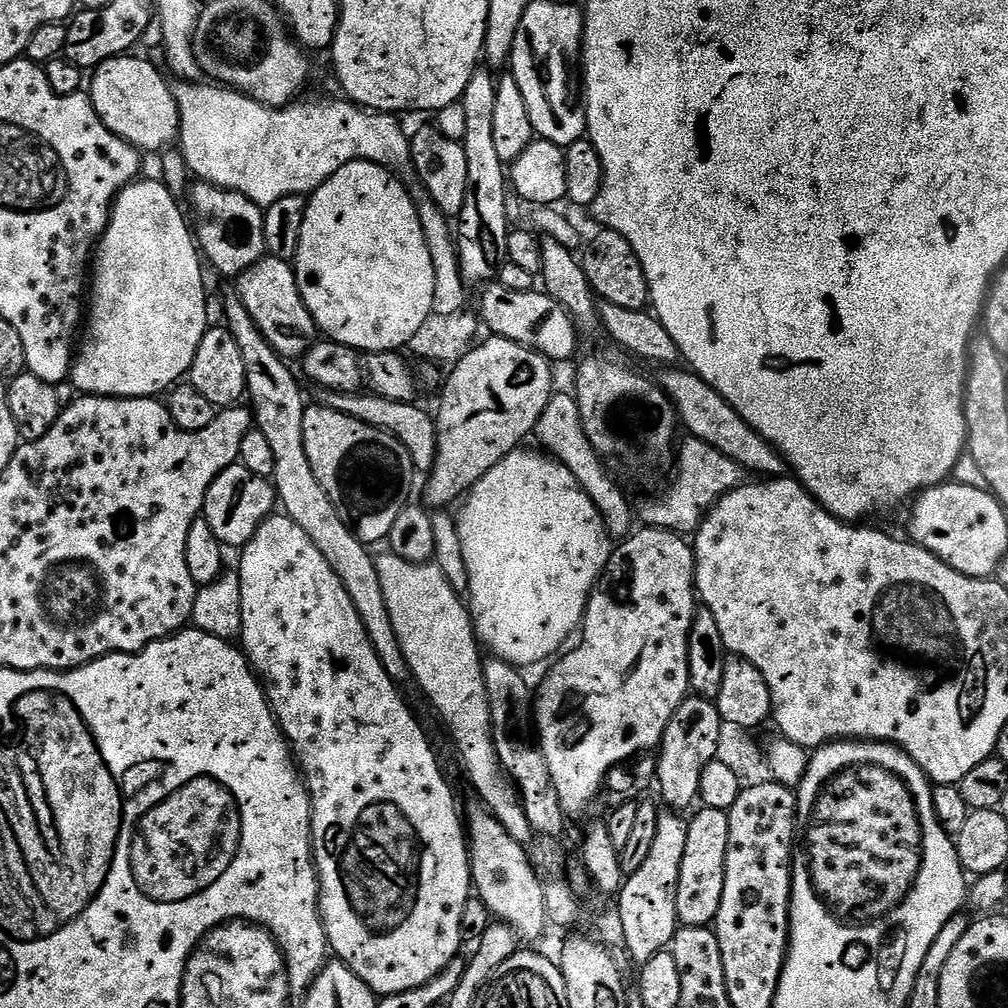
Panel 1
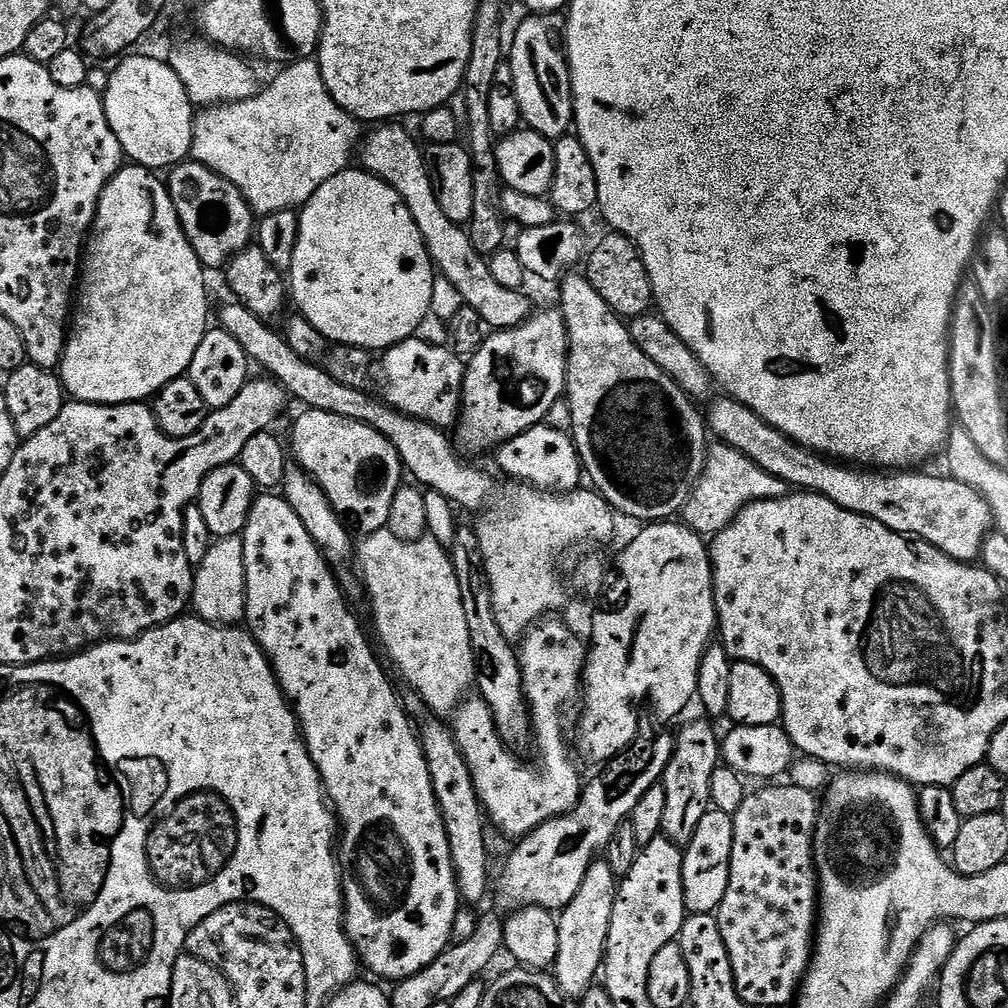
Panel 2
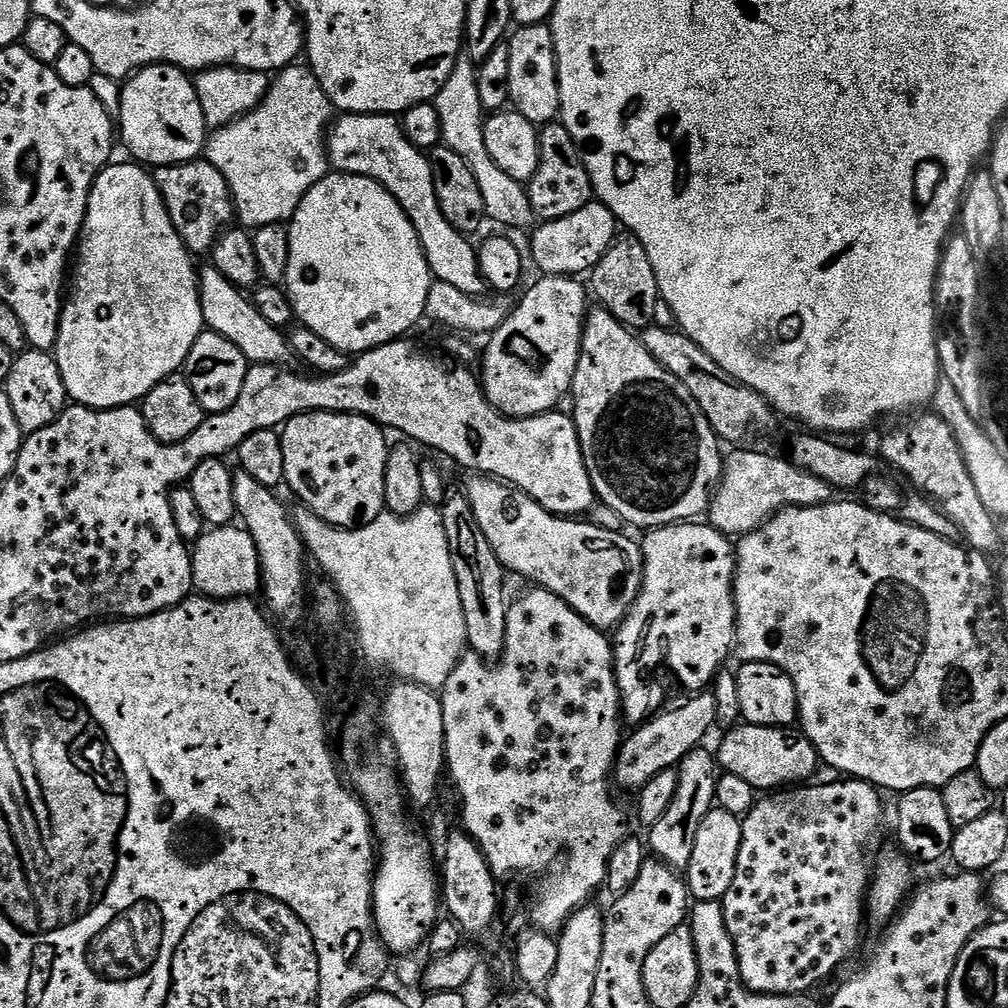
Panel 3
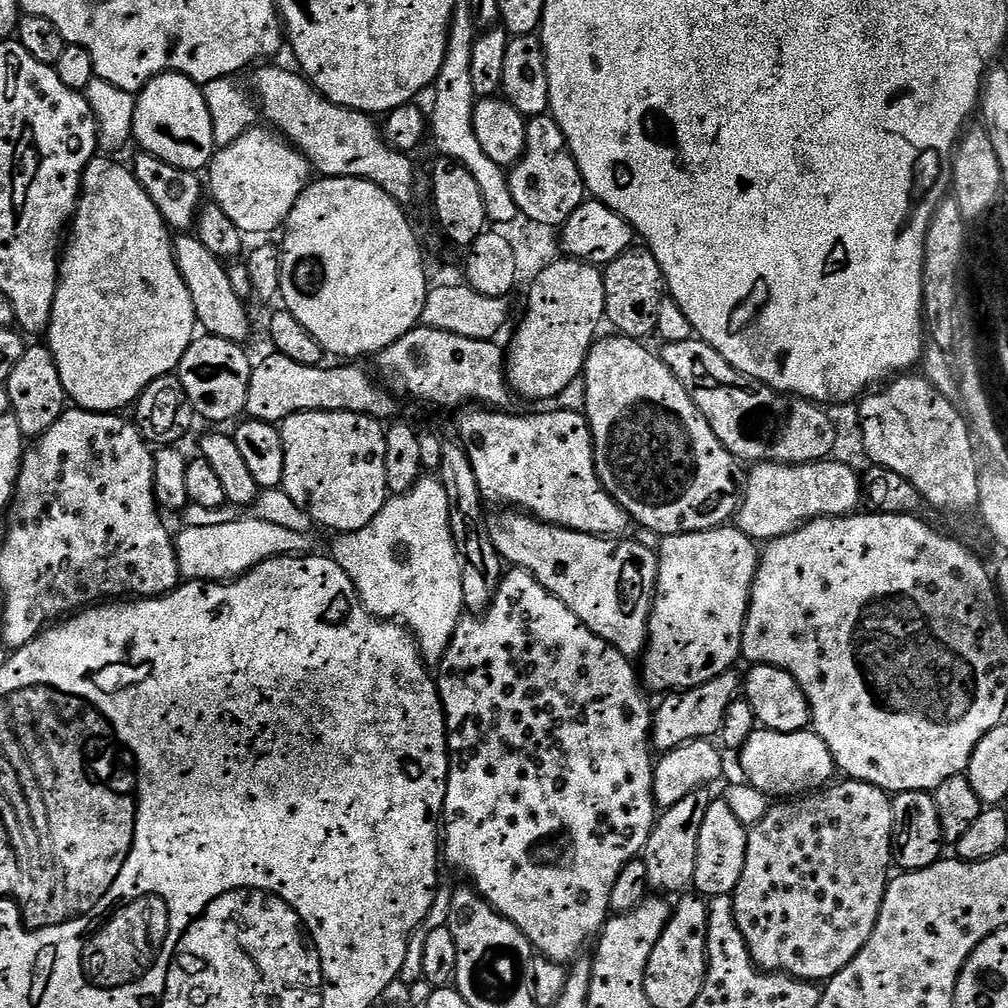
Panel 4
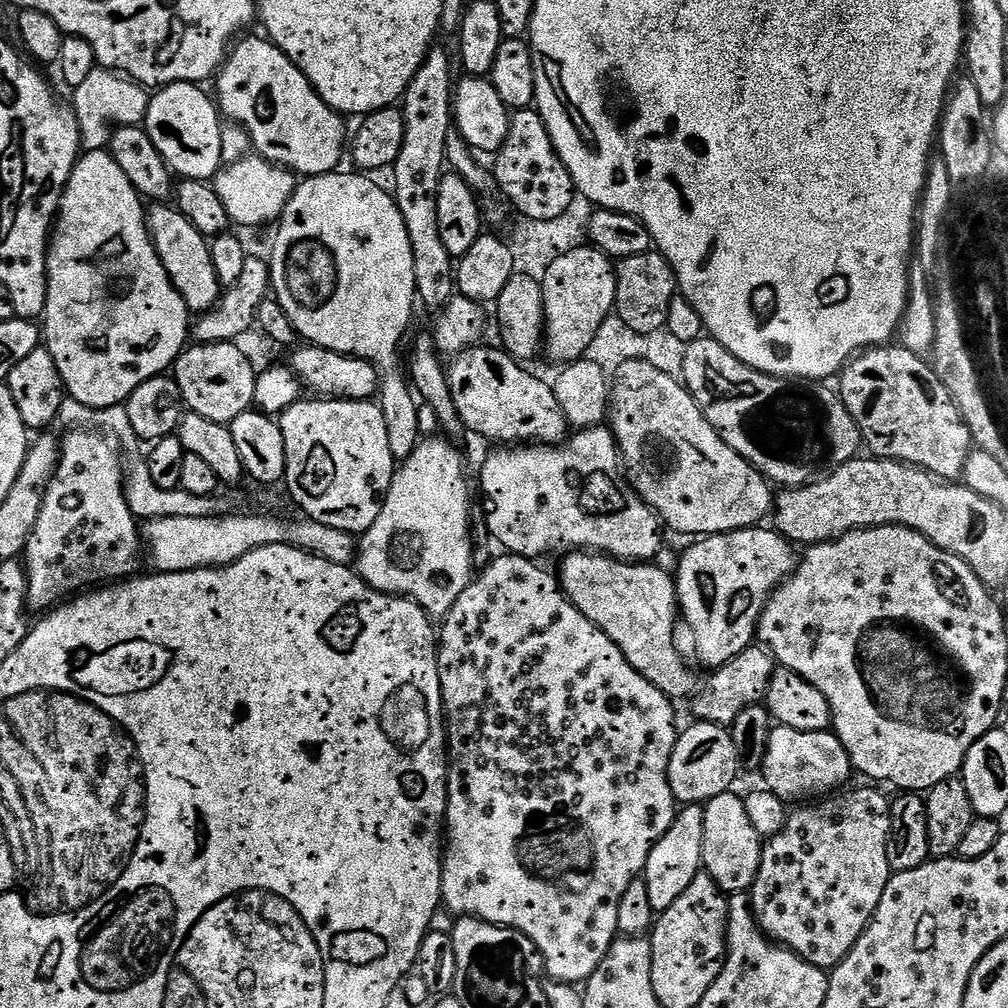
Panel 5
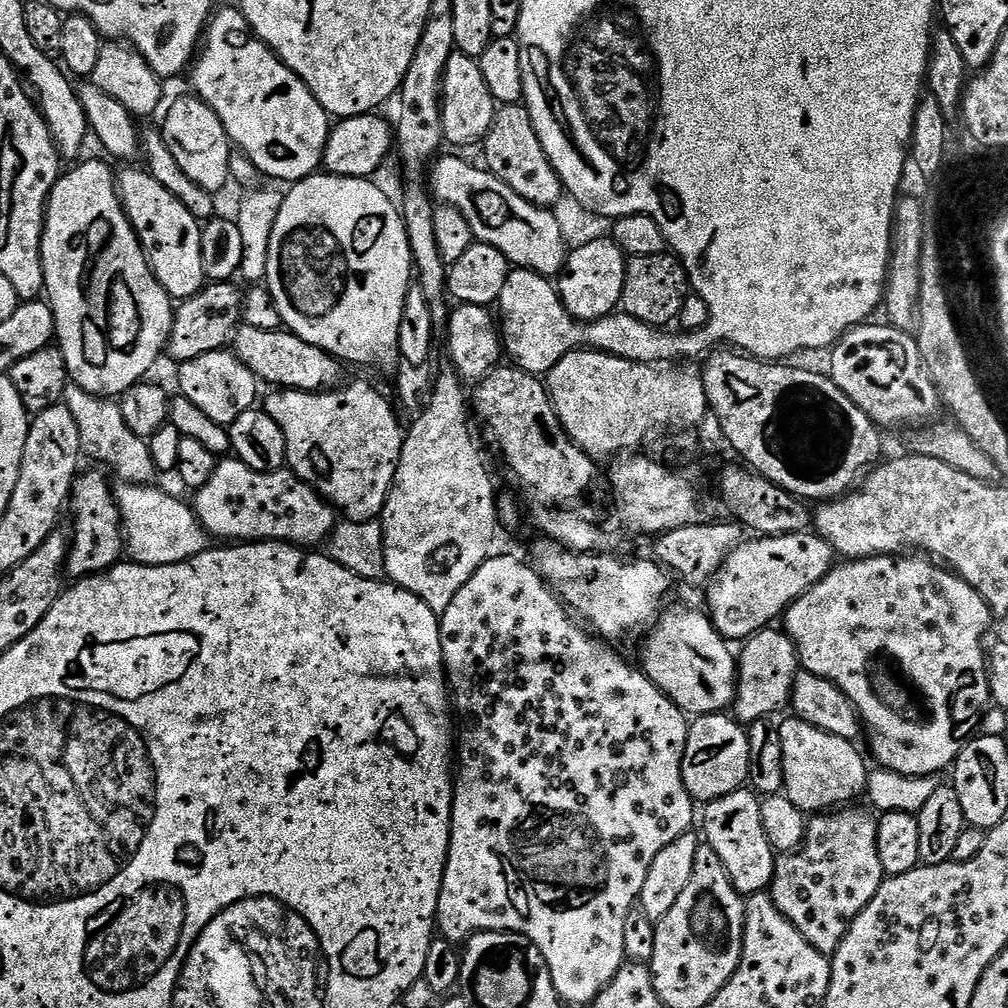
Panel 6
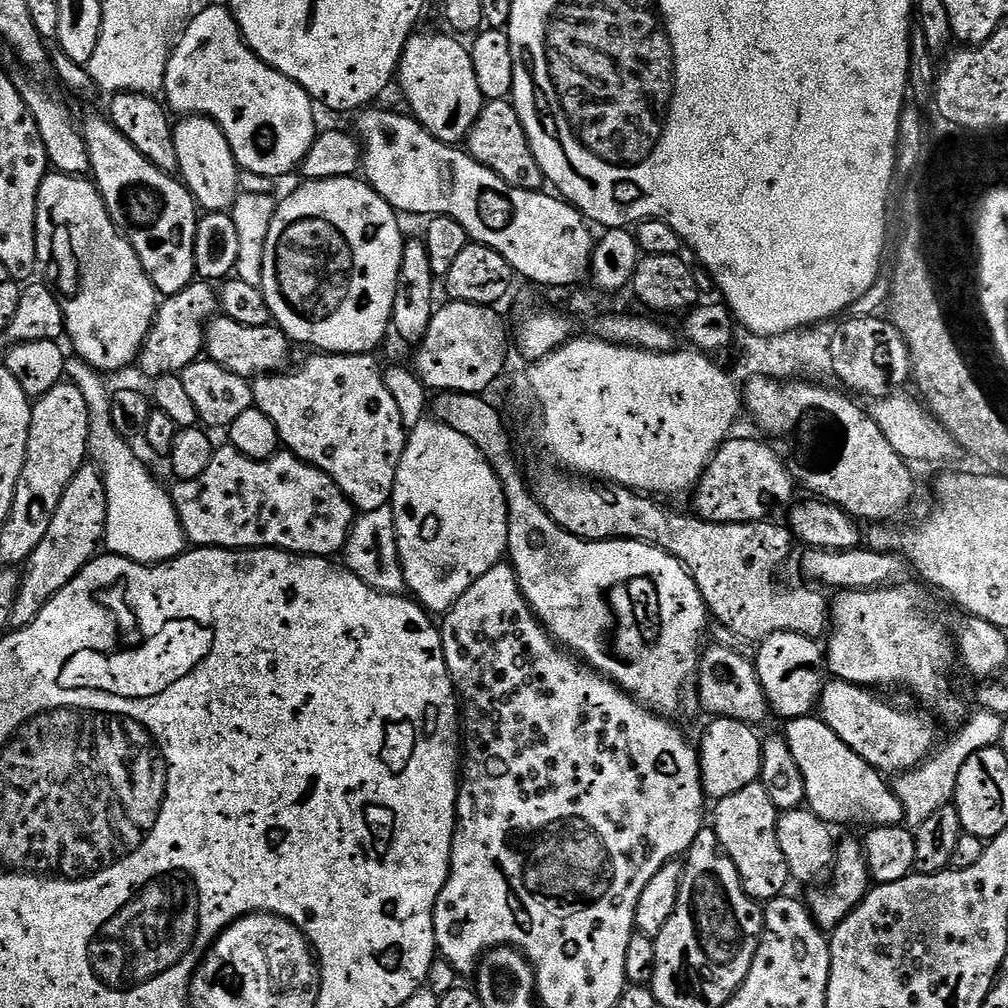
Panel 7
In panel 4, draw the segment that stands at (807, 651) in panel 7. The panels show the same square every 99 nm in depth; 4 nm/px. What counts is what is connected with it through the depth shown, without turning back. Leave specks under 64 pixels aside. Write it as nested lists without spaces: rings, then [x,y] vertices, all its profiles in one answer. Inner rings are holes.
[[[736,670],[723,672],[718,678],[697,688],[681,691],[680,696],[668,696],[655,709],[652,721],[652,746],[657,753],[674,750],[689,740],[706,740],[719,737],[720,728],[726,718],[726,710],[732,700],[737,699],[742,688],[742,676]]]

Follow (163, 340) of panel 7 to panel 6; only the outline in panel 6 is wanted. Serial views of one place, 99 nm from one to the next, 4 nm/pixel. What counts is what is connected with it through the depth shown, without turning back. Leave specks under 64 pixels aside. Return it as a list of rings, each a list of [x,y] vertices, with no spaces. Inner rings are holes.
[[[208,282],[205,283],[204,289],[198,294],[194,294],[189,300],[179,301],[172,317],[172,333],[168,339],[166,349],[167,355],[173,356],[176,362],[193,360],[202,354],[219,352],[225,347],[224,344],[233,339],[237,328],[241,327],[242,317],[244,314],[244,292],[242,288],[236,285],[236,282]]]

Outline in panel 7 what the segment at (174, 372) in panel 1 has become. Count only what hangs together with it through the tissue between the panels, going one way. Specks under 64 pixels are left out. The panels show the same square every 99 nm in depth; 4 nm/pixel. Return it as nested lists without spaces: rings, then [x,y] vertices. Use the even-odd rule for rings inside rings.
[[[53,171],[40,183],[36,199],[36,262],[62,306],[64,330],[67,339],[72,339],[72,348],[76,351],[73,353],[105,374],[116,372],[127,364],[135,365],[156,317],[158,293],[144,273],[138,254],[134,254],[130,242],[110,218],[91,179],[63,176]]]

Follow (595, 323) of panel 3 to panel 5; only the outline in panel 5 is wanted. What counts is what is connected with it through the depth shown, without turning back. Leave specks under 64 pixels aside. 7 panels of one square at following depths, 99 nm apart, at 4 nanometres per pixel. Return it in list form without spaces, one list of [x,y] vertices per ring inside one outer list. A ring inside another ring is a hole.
[[[634,360],[615,369],[610,380],[610,427],[620,450],[626,479],[633,490],[656,511],[665,525],[680,536],[707,538],[723,532],[755,528],[769,519],[774,488],[763,472],[752,467],[710,426],[704,411],[679,379],[649,362]]]

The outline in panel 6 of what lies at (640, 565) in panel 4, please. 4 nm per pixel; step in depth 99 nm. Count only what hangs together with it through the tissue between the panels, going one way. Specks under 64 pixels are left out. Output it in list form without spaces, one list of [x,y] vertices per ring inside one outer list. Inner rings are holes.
[[[670,608],[661,611],[647,633],[649,636],[644,640],[644,675],[650,678],[650,682],[654,682],[654,686],[662,689],[689,717],[709,716],[731,709],[736,703],[738,660],[734,652],[728,649],[731,648],[729,641],[720,635],[719,630],[712,625],[711,616],[703,611],[700,613],[692,608]]]

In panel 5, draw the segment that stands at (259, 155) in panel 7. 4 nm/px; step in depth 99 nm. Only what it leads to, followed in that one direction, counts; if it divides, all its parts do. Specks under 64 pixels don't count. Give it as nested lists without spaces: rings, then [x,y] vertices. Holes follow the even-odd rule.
[[[245,35],[240,45],[229,51],[218,75],[215,77],[215,99],[221,113],[233,125],[240,125],[252,139],[253,149],[265,160],[278,168],[286,168],[297,177],[324,176],[341,167],[340,159],[346,156],[346,136],[344,140],[344,120],[312,88],[312,83],[290,62],[290,58],[271,40],[260,36]]]

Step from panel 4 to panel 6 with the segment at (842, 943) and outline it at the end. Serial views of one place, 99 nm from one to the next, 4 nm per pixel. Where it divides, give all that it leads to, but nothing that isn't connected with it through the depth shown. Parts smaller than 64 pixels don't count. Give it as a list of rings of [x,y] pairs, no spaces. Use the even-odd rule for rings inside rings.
[[[856,807],[813,815],[807,821],[803,844],[794,852],[777,855],[770,885],[774,906],[814,950],[829,958],[886,879],[882,858],[878,858],[877,817]]]

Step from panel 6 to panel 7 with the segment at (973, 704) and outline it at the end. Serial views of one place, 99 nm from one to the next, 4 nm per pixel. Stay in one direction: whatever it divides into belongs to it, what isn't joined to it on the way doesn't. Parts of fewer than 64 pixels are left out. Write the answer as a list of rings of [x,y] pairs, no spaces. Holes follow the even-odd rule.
[[[915,583],[867,588],[861,592],[841,591],[837,595],[840,597],[830,604],[826,668],[835,679],[860,684],[869,690],[905,688],[925,704],[925,709],[936,708],[946,723],[956,726],[966,716],[963,702],[948,685],[948,675],[952,663],[957,663],[958,653],[950,628],[936,617],[923,592],[925,589]]]

